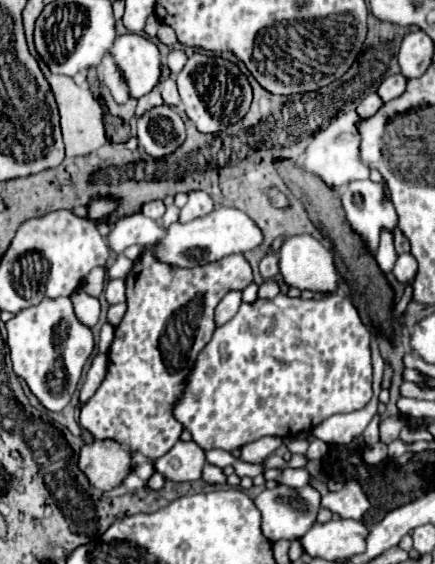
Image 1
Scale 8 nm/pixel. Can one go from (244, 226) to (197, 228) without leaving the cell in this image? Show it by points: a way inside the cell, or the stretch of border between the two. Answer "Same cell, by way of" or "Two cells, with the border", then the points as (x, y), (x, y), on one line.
Same cell, by way of (236, 230)

